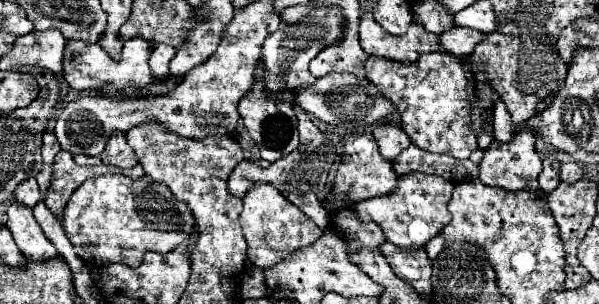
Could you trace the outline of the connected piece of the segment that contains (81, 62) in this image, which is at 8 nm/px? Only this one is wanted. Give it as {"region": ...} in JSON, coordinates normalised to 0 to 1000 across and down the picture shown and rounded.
{"region":[[[220,125],[207,145],[204,158],[204,178],[200,178],[200,197],[190,197],[177,164],[170,164],[164,145],[147,145],[147,138],[137,138],[137,132],[124,132],[124,138],[114,138],[110,145],[110,171],[107,171],[107,263],[117,276],[120,296],[127,303],[137,303],[137,296],[157,296],[164,309],[170,309],[174,283],[190,283],[194,296],[207,296],[207,289],[244,289],[250,276],[260,276],[260,270],[274,270],[280,276],[280,289],[287,289],[290,276],[304,270],[304,257],[297,250],[287,250],[280,243],[277,257],[260,257],[254,237],[250,237],[250,217],[247,217],[247,191],[254,178],[254,164],[260,158],[257,138],[250,132],[240,132],[240,125]]]}

